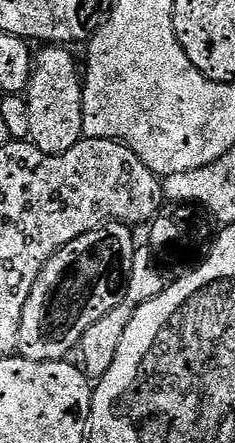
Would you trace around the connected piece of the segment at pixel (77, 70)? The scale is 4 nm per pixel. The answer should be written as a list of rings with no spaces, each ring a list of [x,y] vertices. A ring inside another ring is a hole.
[[[47,46],[44,52],[38,53],[33,64],[31,82],[27,85],[25,99],[27,99],[27,128],[31,131],[30,143],[35,144],[43,152],[51,156],[59,156],[69,150],[78,140],[84,139],[83,135],[83,80],[81,68],[75,65],[75,60],[70,56],[68,49],[63,46]]]

